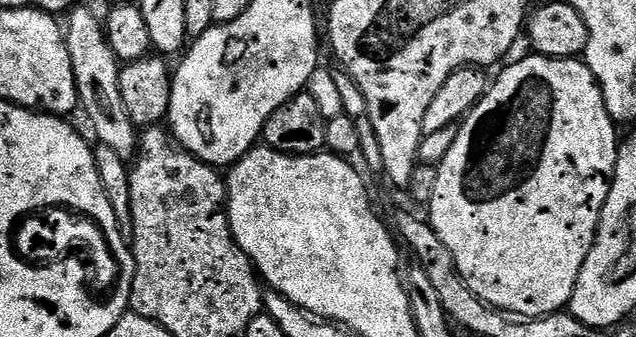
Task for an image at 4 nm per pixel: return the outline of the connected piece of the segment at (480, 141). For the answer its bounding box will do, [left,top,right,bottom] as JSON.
[427,57,619,320]

